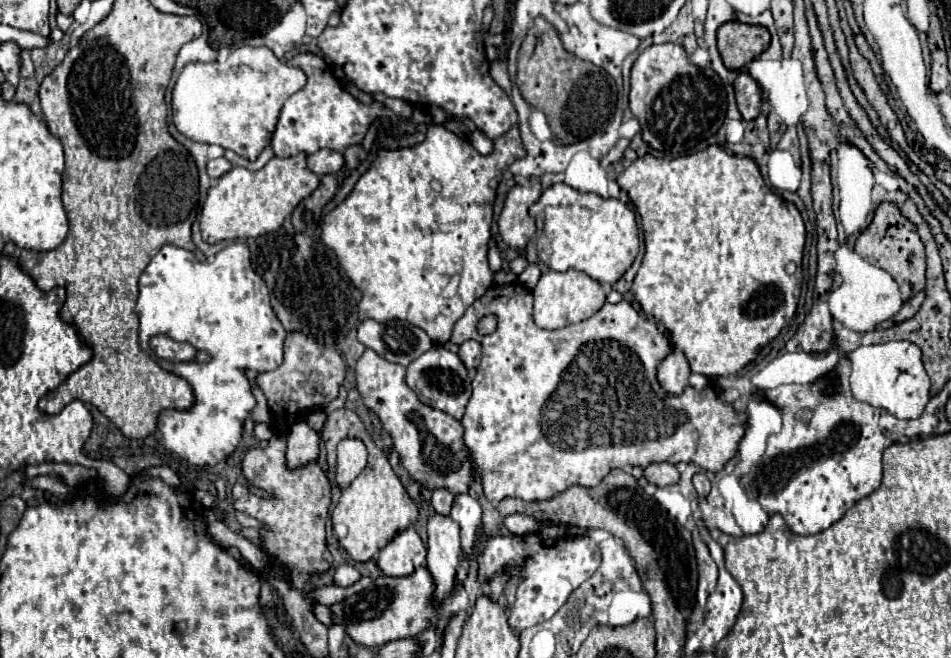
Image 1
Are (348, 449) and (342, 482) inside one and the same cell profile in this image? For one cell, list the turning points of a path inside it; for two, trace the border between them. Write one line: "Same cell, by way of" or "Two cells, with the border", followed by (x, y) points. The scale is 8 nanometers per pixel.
Same cell, by way of (347, 466)

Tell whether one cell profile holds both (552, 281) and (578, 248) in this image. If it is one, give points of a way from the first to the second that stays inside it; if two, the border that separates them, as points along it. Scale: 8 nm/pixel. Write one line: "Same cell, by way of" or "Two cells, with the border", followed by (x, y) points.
Two cells, with the border (547, 270), (565, 273), (567, 270), (573, 269), (585, 272), (587, 276), (591, 276), (593, 280), (597, 280), (597, 282), (600, 282), (607, 288)

